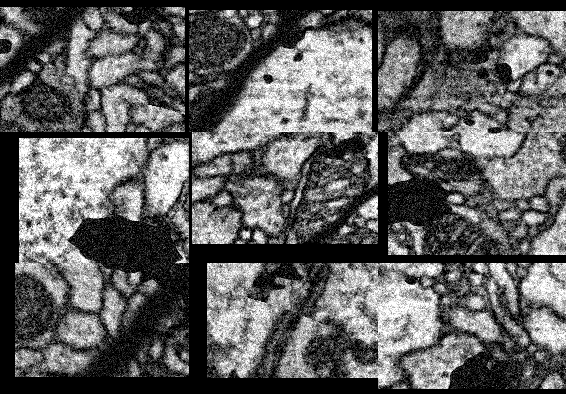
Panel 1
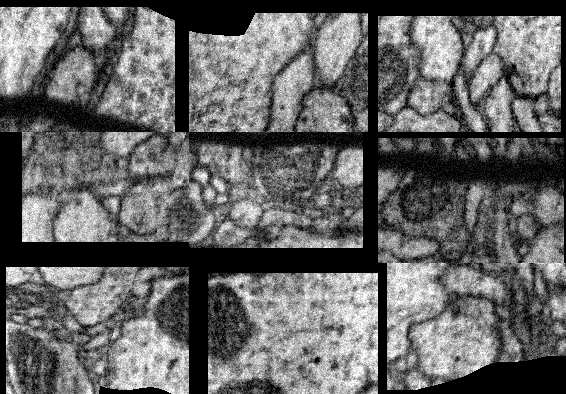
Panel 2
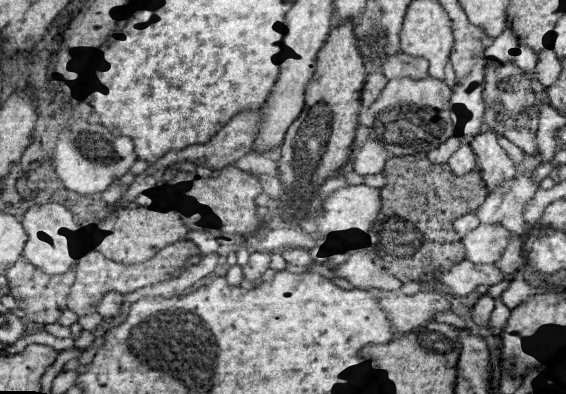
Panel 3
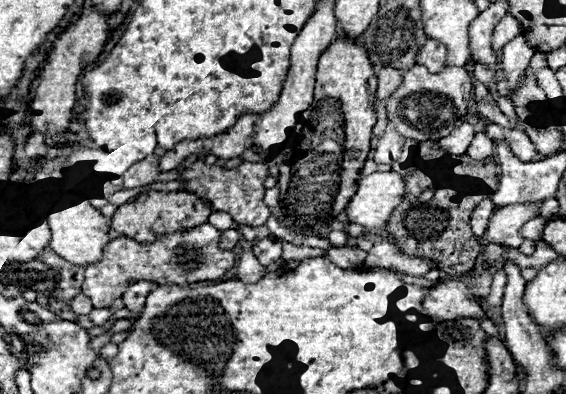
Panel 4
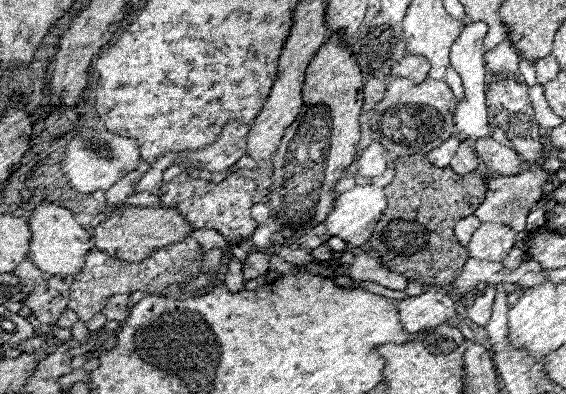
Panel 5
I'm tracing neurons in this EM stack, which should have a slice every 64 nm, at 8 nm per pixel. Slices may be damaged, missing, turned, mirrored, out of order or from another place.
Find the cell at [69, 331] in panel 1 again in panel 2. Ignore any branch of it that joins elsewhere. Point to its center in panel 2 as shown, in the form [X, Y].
[428, 96]

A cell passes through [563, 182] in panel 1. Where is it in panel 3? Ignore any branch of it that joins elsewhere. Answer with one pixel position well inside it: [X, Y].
[110, 307]

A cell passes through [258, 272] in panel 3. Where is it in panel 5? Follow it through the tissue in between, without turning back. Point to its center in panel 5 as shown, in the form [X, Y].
[255, 266]

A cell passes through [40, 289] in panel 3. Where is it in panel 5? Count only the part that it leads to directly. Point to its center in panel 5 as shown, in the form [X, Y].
[50, 294]

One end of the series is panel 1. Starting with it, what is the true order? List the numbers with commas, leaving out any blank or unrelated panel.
1, 2, 4, 5, 3

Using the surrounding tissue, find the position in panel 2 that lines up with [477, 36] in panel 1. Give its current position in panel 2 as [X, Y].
[56, 130]

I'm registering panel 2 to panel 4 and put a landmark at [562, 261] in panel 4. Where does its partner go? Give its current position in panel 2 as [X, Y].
[555, 238]

